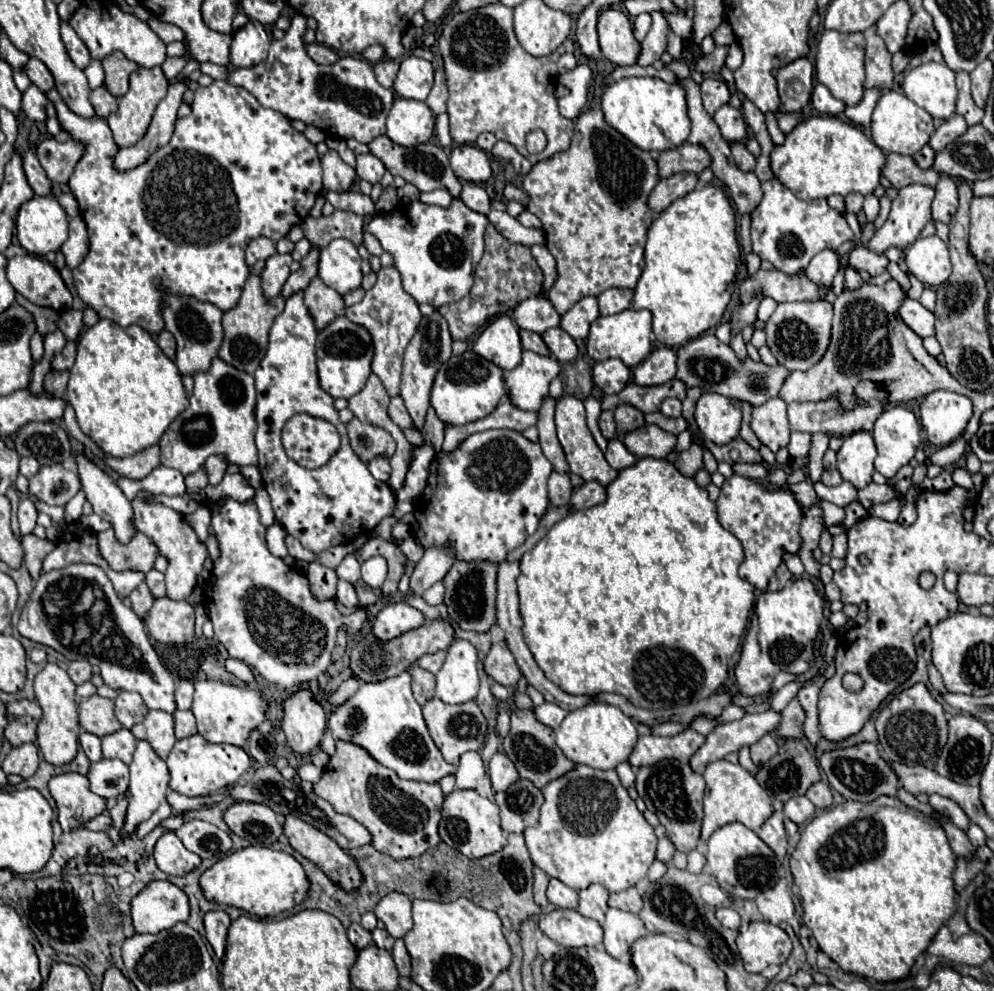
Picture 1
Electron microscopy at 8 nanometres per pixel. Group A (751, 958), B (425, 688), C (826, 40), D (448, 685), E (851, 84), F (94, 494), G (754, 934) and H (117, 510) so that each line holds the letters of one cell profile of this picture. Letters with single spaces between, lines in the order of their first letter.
A G
B
C E
D
F H

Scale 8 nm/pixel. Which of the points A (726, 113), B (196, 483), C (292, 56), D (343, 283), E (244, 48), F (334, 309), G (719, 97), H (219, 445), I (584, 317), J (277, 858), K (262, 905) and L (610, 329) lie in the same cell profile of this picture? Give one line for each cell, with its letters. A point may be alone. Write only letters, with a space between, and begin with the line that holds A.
A
B
C
D
E
F
G
H
I
J K
L

